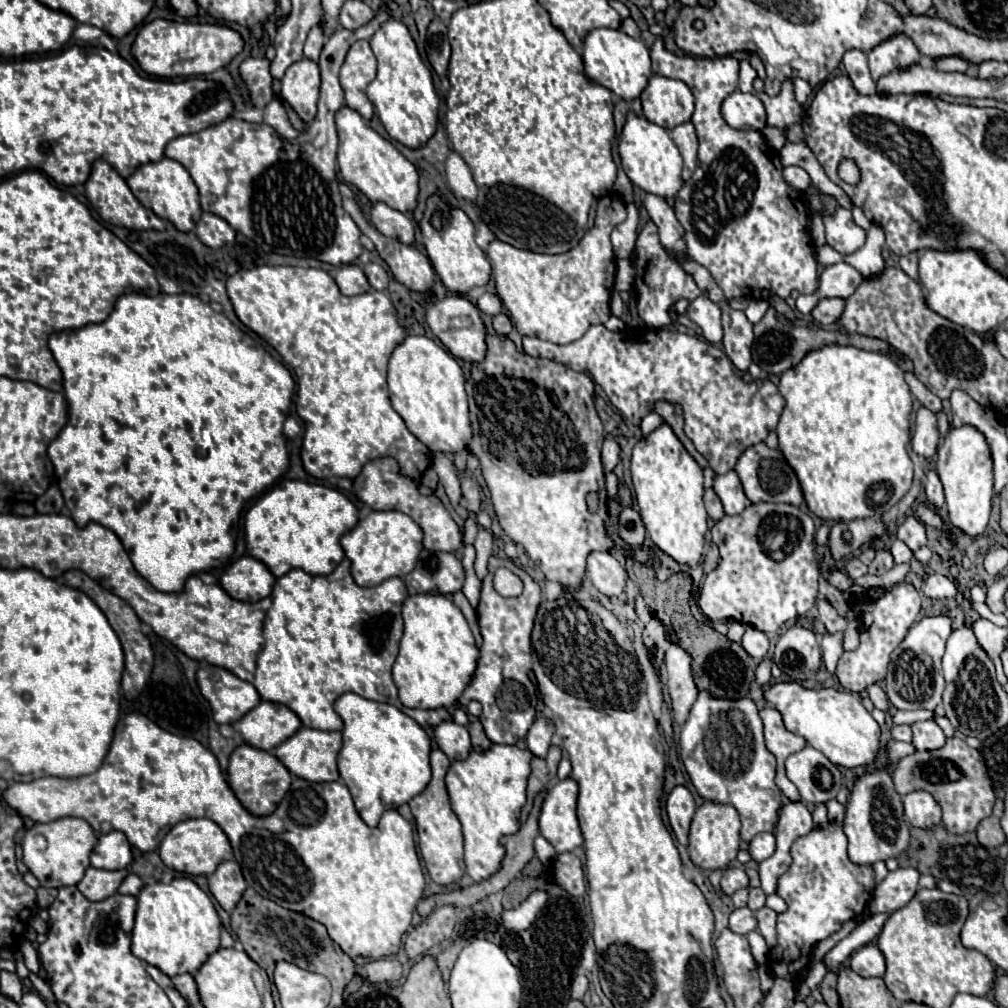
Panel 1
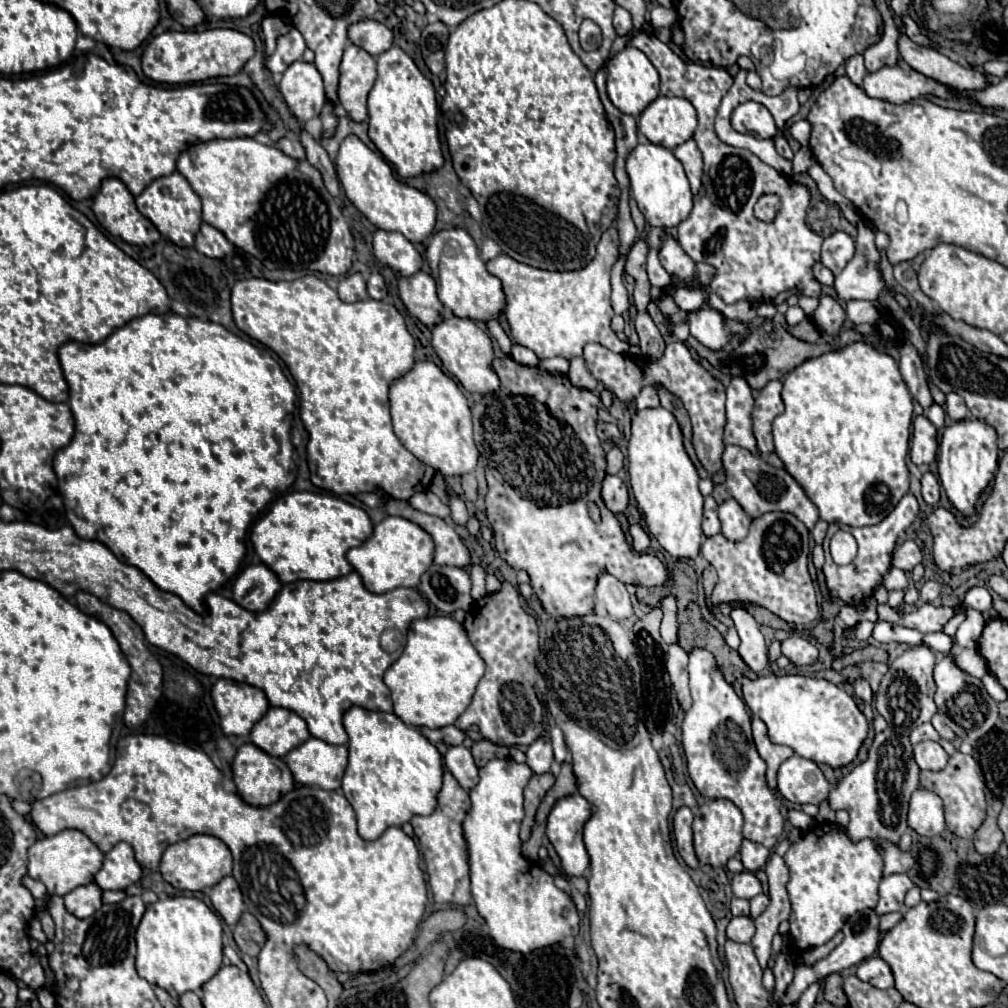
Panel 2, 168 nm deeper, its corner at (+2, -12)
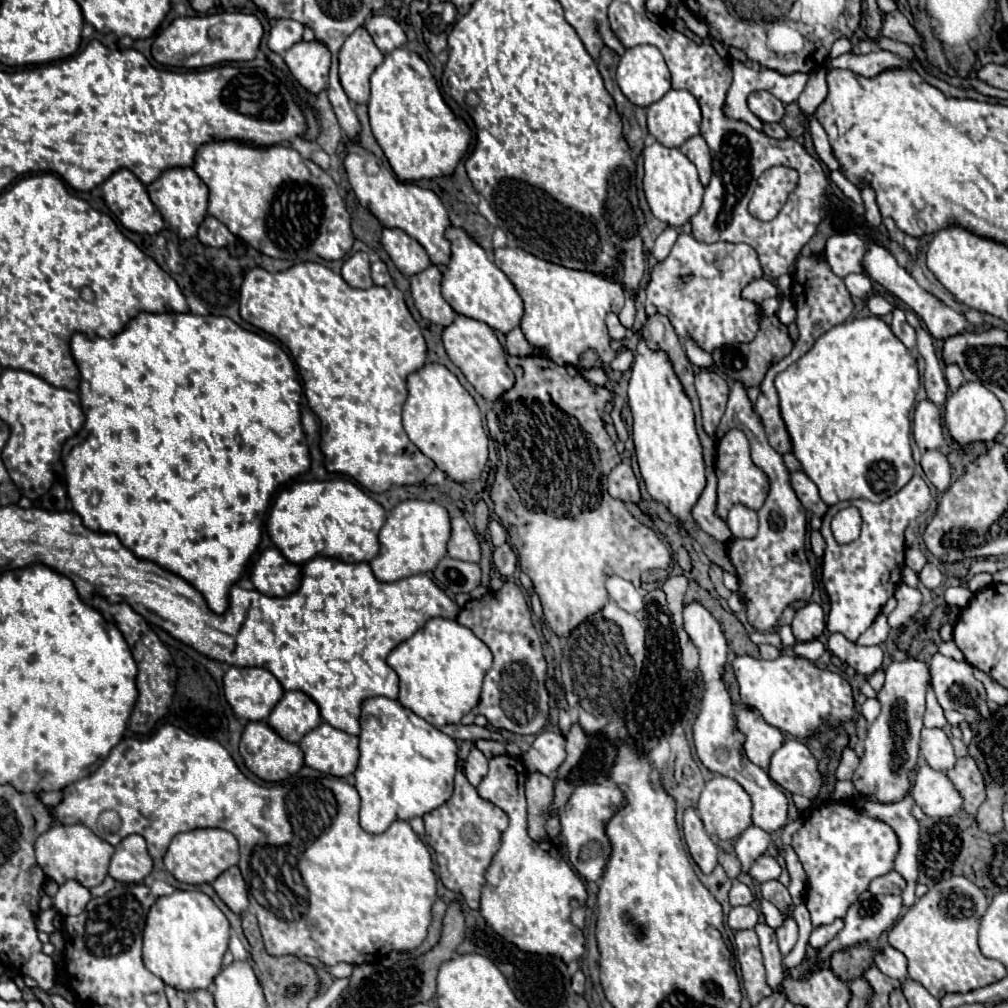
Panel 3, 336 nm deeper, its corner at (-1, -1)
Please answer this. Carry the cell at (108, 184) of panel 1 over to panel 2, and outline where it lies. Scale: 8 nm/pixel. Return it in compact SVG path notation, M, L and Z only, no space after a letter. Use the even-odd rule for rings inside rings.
M106 178L102 182L94 196L92 212L100 226L104 226L112 236L122 236L128 244L148 246L156 242L156 228L136 210L134 196L118 178Z

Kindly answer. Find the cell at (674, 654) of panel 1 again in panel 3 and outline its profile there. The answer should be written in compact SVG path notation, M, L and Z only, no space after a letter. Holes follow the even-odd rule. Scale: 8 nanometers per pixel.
M683 629L679 631L679 645L681 645L681 663L683 663L683 667L687 671L693 671L699 665L699 651Z

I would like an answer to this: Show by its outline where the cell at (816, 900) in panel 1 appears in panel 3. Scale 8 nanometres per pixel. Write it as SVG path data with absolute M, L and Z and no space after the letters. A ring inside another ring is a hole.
M837 801L815 809L815 813L811 811L811 815L805 819L801 829L793 835L791 845L793 845L795 853L799 855L799 861L803 863L803 869L807 873L805 905L811 913L811 921L815 927L833 923L837 917L845 917L851 903L855 903L857 897L869 887L869 881L873 881L875 877L885 875L893 869L893 861L899 851L899 839L887 823L873 819L869 815L863 815L859 809L855 809L849 803L837 803Z

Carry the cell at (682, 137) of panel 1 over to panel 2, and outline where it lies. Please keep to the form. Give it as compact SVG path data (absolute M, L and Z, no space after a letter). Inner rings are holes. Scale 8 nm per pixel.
M690 138L684 144L676 146L672 152L682 162L686 176L690 180L690 188L696 194L700 190L700 178L702 178L702 154L700 154L696 142Z

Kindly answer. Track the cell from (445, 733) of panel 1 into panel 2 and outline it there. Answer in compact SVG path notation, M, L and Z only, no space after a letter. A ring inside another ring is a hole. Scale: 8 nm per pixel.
M448 746L446 754L444 754L444 764L464 790L470 790L472 786L476 786L478 768L476 768L474 758L472 758L468 748L464 748L464 746Z

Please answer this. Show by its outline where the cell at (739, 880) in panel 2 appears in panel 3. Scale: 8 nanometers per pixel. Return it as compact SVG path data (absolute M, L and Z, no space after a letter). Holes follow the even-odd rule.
M761 855L755 863L753 863L753 867L749 869L749 875L753 877L753 879L757 879L759 883L765 883L765 881L769 881L769 879L777 879L779 875L781 875L781 865L777 863L777 859L775 857L771 857L771 855Z

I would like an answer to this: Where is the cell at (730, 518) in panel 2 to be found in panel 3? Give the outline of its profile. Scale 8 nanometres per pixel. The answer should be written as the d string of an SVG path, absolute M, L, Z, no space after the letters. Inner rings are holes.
M735 505L729 511L727 525L735 539L753 539L757 535L757 513L745 505Z

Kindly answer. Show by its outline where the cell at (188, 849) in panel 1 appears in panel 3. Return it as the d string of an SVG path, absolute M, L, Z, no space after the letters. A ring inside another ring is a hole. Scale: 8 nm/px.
M193 829L173 837L163 861L165 861L165 869L181 883L189 883L189 885L213 883L223 871L237 865L239 845L237 839L225 829Z

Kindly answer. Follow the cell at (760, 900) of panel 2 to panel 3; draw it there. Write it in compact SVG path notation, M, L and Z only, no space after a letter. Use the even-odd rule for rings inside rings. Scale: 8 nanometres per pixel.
M765 881L763 885L761 885L761 895L767 899L767 901L771 901L777 909L781 909L781 907L785 907L785 903L791 903L791 895L789 895L789 891L787 891L787 887L785 885L781 885L779 881Z

